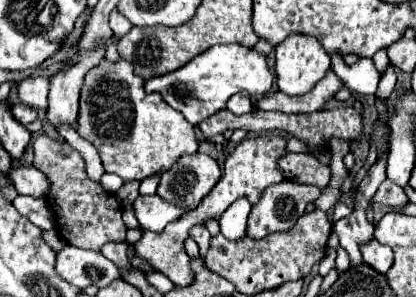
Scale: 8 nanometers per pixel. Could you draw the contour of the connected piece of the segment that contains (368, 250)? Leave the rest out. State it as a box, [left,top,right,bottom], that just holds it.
[362,239,394,275]

